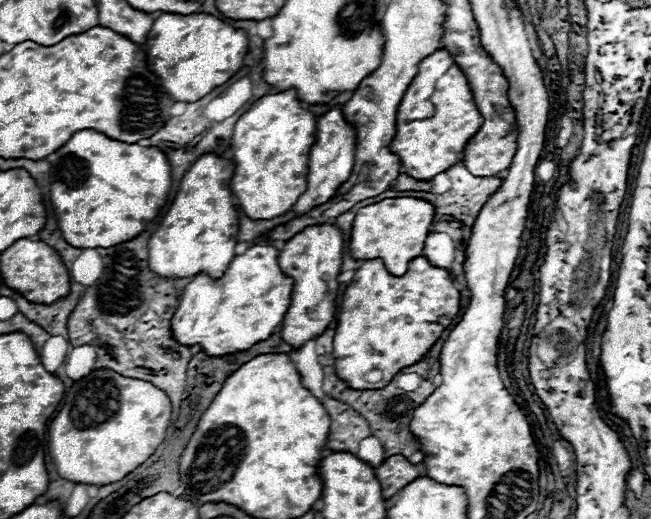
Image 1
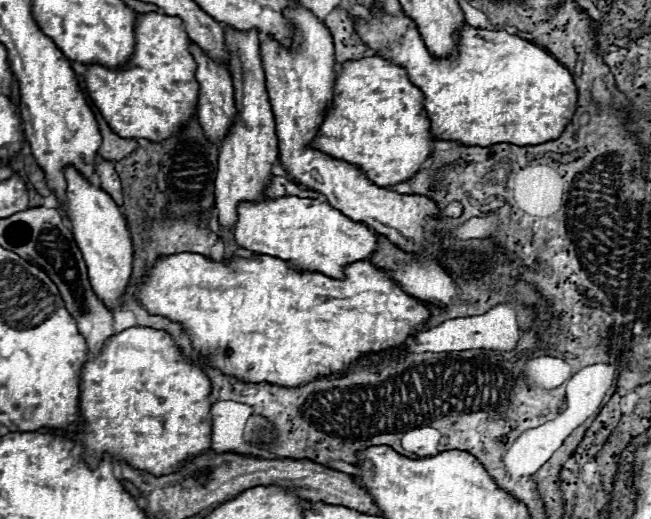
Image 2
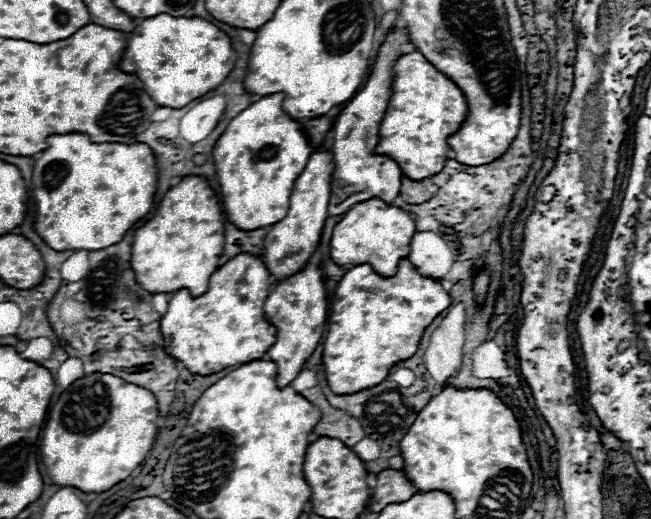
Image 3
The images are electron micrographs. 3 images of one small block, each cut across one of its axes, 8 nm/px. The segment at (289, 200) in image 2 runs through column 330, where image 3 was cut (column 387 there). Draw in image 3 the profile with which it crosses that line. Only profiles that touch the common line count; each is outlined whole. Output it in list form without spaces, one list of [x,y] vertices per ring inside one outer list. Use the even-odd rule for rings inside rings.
[[[370,198],[352,206],[344,218],[334,226],[330,240],[330,258],[338,266],[370,264],[380,276],[394,276],[396,266],[410,252],[410,240],[416,232],[414,220],[396,206],[386,206],[380,198]]]

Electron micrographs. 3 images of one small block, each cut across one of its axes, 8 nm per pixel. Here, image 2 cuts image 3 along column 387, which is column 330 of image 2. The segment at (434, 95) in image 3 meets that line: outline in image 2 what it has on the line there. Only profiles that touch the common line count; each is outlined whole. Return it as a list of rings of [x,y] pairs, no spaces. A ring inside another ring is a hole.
[[[380,56],[348,60],[342,64],[342,72],[336,76],[332,108],[328,110],[328,116],[324,118],[324,124],[320,126],[320,132],[312,146],[338,160],[362,168],[366,176],[382,188],[406,182],[418,170],[422,170],[422,164],[432,154],[432,146],[436,142],[436,138],[430,134],[430,120],[422,102],[422,90],[410,82],[408,72],[402,66],[392,64],[390,60]]]

